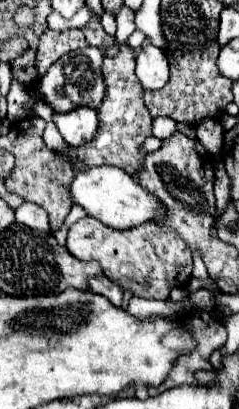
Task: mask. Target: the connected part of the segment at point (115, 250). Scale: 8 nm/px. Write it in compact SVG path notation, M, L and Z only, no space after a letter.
M85 216L69 228L67 250L79 260L97 260L103 272L115 284L119 284L123 290L131 290L139 298L167 300L173 288L185 288L191 282L191 250L173 230L159 228L155 222L145 222L127 230L115 230L91 216Z

